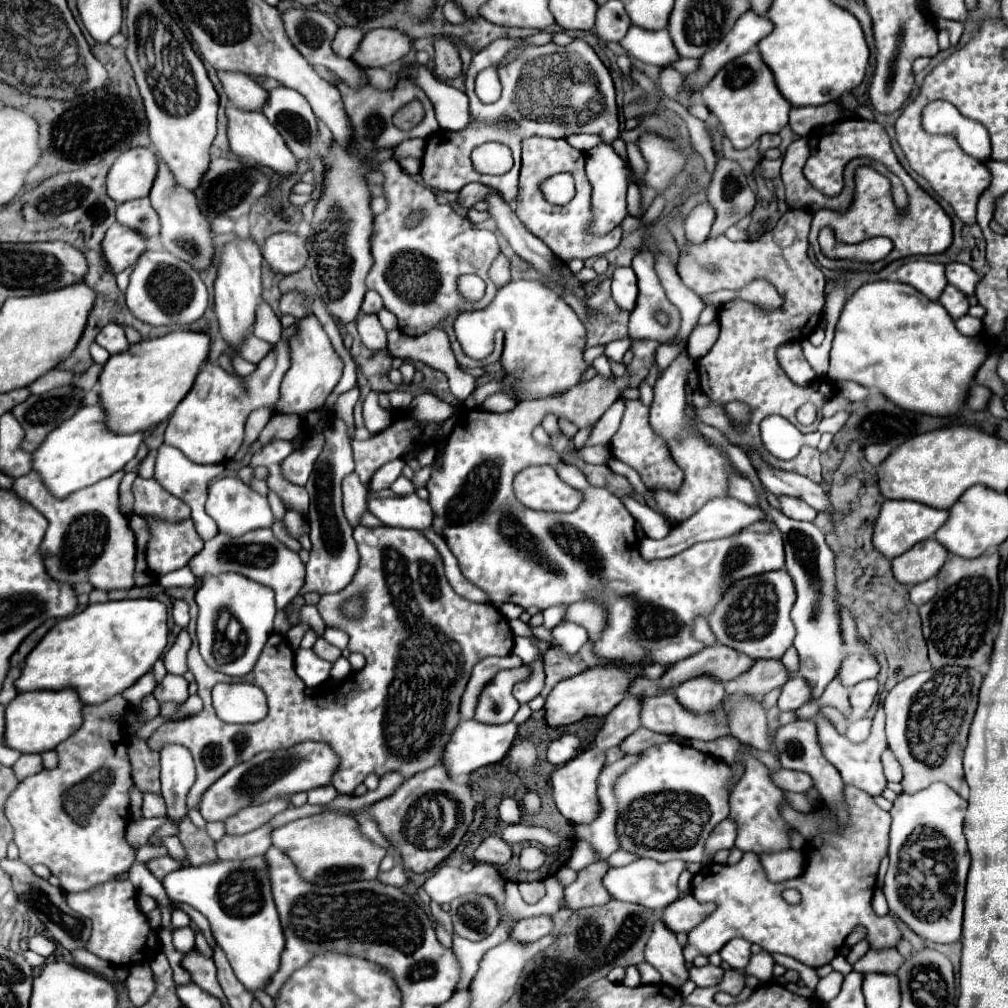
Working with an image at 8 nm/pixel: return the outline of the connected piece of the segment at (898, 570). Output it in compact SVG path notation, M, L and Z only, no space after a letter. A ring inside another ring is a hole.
M936 539L920 541L892 561L894 577L904 585L922 583L930 577L936 577L946 559L948 551Z

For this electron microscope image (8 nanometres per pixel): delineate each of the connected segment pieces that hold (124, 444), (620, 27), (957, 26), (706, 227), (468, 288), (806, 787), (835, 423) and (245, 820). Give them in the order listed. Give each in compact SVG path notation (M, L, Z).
M100 405L82 407L74 417L70 417L70 421L64 421L46 437L46 441L34 453L34 471L40 473L44 485L56 497L66 497L124 469L124 465L136 457L142 441L144 433L120 435L110 431Z
M608 1L598 7L594 29L596 29L596 35L604 39L604 43L620 41L626 35L628 27L630 27L630 19L628 19L628 13L624 11L622 1Z
M938 19L936 22L936 26L937 28L946 28L950 32L952 32L952 40L950 40L950 43L954 45L954 47L956 47L956 43L959 43L960 37L963 34L964 25L957 21Z
M700 201L694 205L694 209L688 213L686 217L686 239L694 241L694 243L702 243L712 229L712 223L716 219L714 207L708 201Z
M463 275L458 279L458 289L468 301L478 301L485 293L485 282L476 275Z
M788 769L770 771L770 777L774 777L774 783L780 789L788 789L796 793L806 793L814 787L814 781L806 773L798 773L798 771L788 771Z
M840 411L840 413L836 413L834 417L822 419L818 431L820 431L820 433L832 433L832 435L834 435L834 433L840 431L840 427L846 423L846 419L848 419L848 413L846 413L846 411Z
M289 796L275 798L269 802L249 805L224 821L228 835L244 835L268 823L274 815L284 811L290 804Z

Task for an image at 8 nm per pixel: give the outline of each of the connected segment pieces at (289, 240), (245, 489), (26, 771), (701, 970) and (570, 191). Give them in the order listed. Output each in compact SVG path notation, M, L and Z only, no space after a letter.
M276 233L268 237L260 249L264 263L282 275L290 275L300 271L306 265L306 245L304 237L294 233Z
M224 477L224 479L218 479L210 485L208 501L206 501L206 513L216 521L218 529L222 533L230 533L234 537L244 535L244 533L254 531L254 529L272 527L272 523L274 523L274 515L270 511L268 499L234 477Z
M26 753L26 755L22 755L18 761L16 761L16 765L12 767L14 769L14 773L16 773L16 777L22 781L22 779L26 779L28 775L34 775L34 773L40 773L44 767L42 767L42 755L40 753Z
M706 965L706 967L692 967L690 969L690 979L698 985L698 987L714 987L722 981L724 977L724 969L722 967L714 967L714 965Z
M559 173L548 178L540 189L545 199L553 205L566 205L575 196L575 183L569 173Z

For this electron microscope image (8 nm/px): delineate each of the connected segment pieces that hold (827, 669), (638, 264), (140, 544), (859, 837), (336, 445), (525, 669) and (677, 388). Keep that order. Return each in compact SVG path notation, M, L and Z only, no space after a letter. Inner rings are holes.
M704 425L704 429L700 429L704 435L708 435L714 443L722 445L724 449L728 449L734 465L748 473L748 479L752 481L752 485L756 487L756 491L760 493L760 507L770 513L770 517L774 519L774 523L780 527L782 535L784 535L784 549L786 549L786 571L794 581L796 587L796 603L792 607L792 621L796 625L796 639L794 639L794 647L798 649L800 655L800 677L806 677L814 689L814 697L820 697L822 691L826 689L826 685L836 677L838 667L842 663L842 659L846 657L846 645L842 641L842 629L840 629L840 603L838 603L838 589L836 589L836 577L834 577L834 553L830 551L830 547L824 541L824 533L822 529L818 529L814 523L806 523L806 521L794 521L790 517L786 517L784 513L780 513L778 509L774 509L768 501L764 491L760 489L760 481L758 475L750 463L750 459L742 453L742 449L734 449L734 445L730 445L722 433L718 433L716 429L710 429L708 425Z
M640 251L634 261L632 261L632 269L638 277L638 301L636 301L636 307L634 311L630 313L630 323L628 323L628 335L624 339L618 339L618 341L612 341L604 347L604 355L610 357L612 361L616 363L623 362L623 355L630 349L632 341L638 341L638 339L654 339L654 341L660 341L660 343L666 343L674 337L674 333L678 333L678 325L680 325L680 317L678 317L678 309L674 305L670 305L660 281L658 281L658 275L654 273L654 253L652 251ZM662 311L668 315L668 325L662 325L658 323L656 319L656 313Z
M130 513L126 515L128 523L130 523L130 529L134 529L134 537L136 537L136 571L142 573L146 571L146 543L148 543L148 525L142 517Z
M844 785L844 803L846 803L846 811L848 811L848 821L842 823L838 819L838 813L834 807L826 805L822 801L820 809L826 809L830 811L830 817L834 819L836 823L836 831L820 831L816 837L812 837L810 841L806 841L804 845L804 859L806 859L806 865L804 865L804 871L802 875L794 877L794 879L788 879L788 881L782 881L782 883L770 883L756 853L746 853L742 857L740 863L736 865L718 865L718 863L712 863L712 865L706 865L702 867L694 879L692 879L692 893L694 897L700 901L700 903L710 903L710 901L716 901L718 907L716 911L712 911L696 929L692 929L688 933L688 945L684 947L684 959L688 963L694 961L694 957L698 955L712 955L712 953L718 953L730 939L734 937L742 937L750 943L756 943L760 945L762 949L766 949L768 953L782 953L782 955L788 955L808 967L824 967L828 965L842 949L846 937L858 927L858 925L864 925L866 929L866 941L870 945L870 949L888 949L888 947L896 947L900 941L902 941L902 933L896 925L896 921L892 919L892 915L884 915L884 917L878 917L874 911L872 911L872 905L870 905L870 899L872 899L872 893L874 893L874 885L876 885L876 873L878 873L878 865L882 861L882 857L886 857L888 853L888 831L890 831L890 813L888 811L882 811L874 799L864 793L862 789L858 787L852 787L852 785ZM784 889L798 889L802 899L798 905L790 905L782 899L782 891Z
M338 417L330 419L330 423L324 429L324 437L326 437L324 451L318 457L316 467L306 483L306 491L310 493L310 511L306 519L310 523L312 551L310 551L310 561L306 565L306 583L300 595L308 591L316 591L320 595L342 591L358 569L356 541L352 537L352 527L346 521L342 511L342 479L354 471L352 447L350 447L350 439L346 437L346 429L348 427L342 419Z
M524 663L516 669L500 671L494 677L494 681L490 681L484 687L480 695L480 701L476 707L476 719L490 725L506 723L508 719L512 719L520 707L520 703L512 695L512 687L518 681L526 681L528 677L530 677L530 665L524 665Z
M686 345L682 347L680 355L660 373L658 381L654 383L654 401L650 405L650 425L658 435L662 435L668 443L668 449L678 463L678 467L684 471L684 483L680 491L654 491L656 503L662 513L666 513L674 521L684 521L686 517L692 517L710 497L726 497L728 487L728 475L734 475L736 471L732 465L724 459L720 449L708 447L698 435L696 425L686 417L686 379L694 371L694 361L686 353Z

